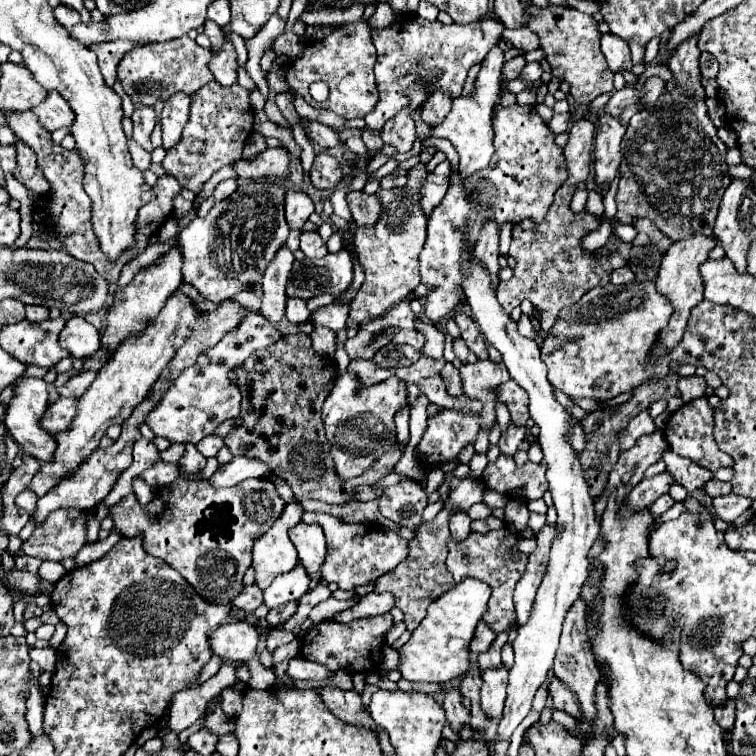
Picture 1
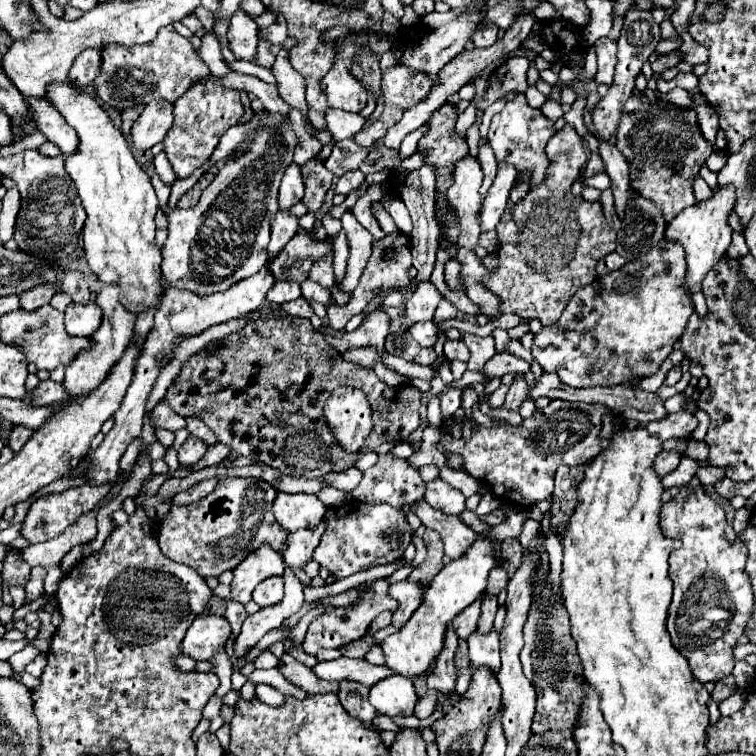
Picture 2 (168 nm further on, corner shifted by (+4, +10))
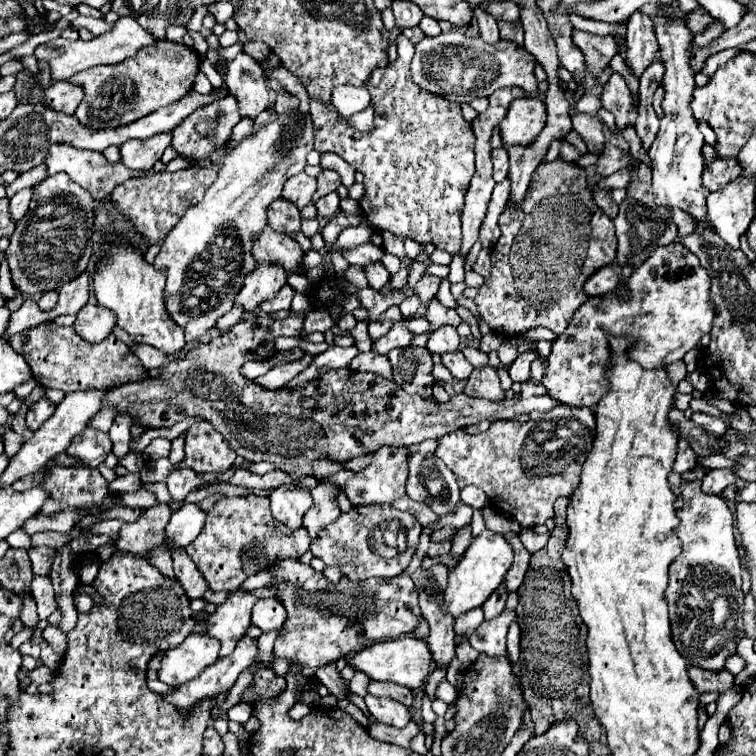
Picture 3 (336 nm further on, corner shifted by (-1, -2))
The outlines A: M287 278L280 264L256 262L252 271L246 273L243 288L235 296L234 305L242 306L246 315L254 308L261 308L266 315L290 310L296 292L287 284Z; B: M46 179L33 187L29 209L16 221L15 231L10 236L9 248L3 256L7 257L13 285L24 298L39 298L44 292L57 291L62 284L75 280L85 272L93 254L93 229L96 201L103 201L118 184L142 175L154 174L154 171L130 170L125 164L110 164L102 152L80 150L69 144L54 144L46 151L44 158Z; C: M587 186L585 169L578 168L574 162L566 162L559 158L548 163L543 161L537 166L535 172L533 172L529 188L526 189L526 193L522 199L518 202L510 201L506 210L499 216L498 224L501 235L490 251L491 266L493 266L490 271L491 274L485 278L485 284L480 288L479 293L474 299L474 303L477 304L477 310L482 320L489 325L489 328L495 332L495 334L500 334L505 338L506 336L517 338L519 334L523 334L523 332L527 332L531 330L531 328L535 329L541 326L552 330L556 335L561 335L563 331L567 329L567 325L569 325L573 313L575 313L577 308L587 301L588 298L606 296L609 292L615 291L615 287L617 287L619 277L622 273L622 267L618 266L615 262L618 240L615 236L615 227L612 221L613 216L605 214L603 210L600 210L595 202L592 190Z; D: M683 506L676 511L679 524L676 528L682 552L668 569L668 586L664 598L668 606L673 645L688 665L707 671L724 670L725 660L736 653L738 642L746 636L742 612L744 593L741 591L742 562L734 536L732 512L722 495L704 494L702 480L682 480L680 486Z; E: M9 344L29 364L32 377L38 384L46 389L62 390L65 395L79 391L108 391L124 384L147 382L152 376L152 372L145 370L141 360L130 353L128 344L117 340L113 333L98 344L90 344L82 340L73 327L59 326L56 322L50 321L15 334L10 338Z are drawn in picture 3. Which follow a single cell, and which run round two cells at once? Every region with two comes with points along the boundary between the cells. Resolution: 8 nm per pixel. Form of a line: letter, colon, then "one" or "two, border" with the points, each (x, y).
A: two, border (286, 284), (271, 298), (265, 299), (258, 307)
B: two, border (46, 177), (59, 171), (63, 172), (95, 201)
C: two, border (614, 262), (599, 267), (584, 282), (583, 290), (588, 297)
D: one
E: one

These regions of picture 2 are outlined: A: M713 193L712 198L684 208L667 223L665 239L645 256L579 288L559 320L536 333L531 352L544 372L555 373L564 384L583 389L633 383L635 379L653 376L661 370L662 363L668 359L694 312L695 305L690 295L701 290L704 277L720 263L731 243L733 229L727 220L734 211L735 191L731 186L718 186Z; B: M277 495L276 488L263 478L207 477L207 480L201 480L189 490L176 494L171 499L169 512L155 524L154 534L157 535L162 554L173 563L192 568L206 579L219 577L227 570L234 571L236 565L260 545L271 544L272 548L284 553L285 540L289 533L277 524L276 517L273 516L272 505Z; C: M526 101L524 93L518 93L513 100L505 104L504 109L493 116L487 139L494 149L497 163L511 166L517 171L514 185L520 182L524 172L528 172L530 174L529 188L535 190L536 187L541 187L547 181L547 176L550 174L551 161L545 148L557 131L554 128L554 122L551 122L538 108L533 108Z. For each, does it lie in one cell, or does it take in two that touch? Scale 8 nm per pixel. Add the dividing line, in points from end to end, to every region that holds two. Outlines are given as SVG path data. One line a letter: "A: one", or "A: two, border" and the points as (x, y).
A: two, border (665, 238), (668, 242), (678, 243), (683, 250), (686, 268), (682, 287), (689, 295)
B: two, border (222, 478), (211, 491), (195, 501), (185, 504), (171, 503)
C: one

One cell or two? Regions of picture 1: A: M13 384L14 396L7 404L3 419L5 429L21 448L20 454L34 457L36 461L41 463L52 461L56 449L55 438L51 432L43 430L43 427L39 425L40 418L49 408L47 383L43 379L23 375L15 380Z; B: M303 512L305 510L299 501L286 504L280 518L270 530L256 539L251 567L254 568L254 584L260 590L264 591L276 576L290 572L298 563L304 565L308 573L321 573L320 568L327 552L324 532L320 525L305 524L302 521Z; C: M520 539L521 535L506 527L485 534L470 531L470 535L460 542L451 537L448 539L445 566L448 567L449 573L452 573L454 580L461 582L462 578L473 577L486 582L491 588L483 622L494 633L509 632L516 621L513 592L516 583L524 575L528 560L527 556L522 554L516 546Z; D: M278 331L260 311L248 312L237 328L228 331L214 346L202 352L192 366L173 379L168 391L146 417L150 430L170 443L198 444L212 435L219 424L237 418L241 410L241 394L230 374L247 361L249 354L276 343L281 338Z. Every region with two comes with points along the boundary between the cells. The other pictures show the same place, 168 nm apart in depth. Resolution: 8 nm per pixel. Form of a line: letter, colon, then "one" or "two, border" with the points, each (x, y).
A: one
B: two, border (301, 521), (298, 521), (287, 530), (287, 535), (295, 548), (299, 562)
C: one
D: one

